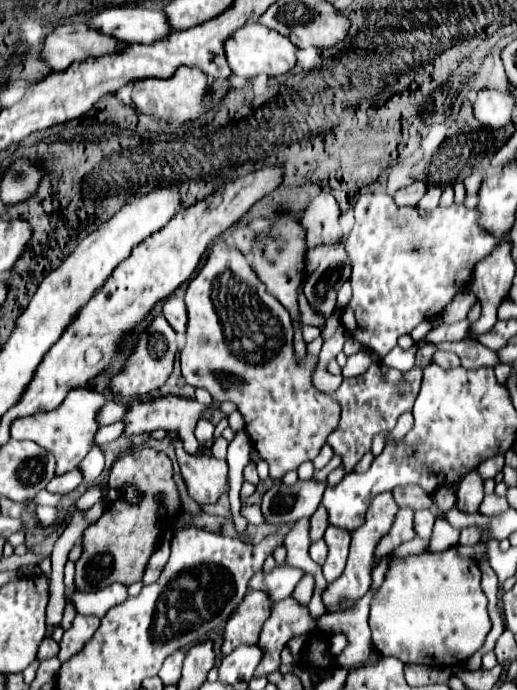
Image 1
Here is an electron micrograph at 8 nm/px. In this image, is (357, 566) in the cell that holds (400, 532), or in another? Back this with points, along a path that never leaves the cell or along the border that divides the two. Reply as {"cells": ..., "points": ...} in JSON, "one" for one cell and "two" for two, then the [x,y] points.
{"cells":"two","points":[[373,569],[371,563],[374,559],[375,545],[378,545],[378,542],[387,534],[387,529],[391,528],[391,525],[394,523],[395,514]]}

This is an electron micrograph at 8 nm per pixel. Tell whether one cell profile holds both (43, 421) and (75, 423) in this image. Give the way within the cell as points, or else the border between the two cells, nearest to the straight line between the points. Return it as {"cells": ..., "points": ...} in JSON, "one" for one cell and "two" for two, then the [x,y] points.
{"cells":"one","points":[[59,420]]}

